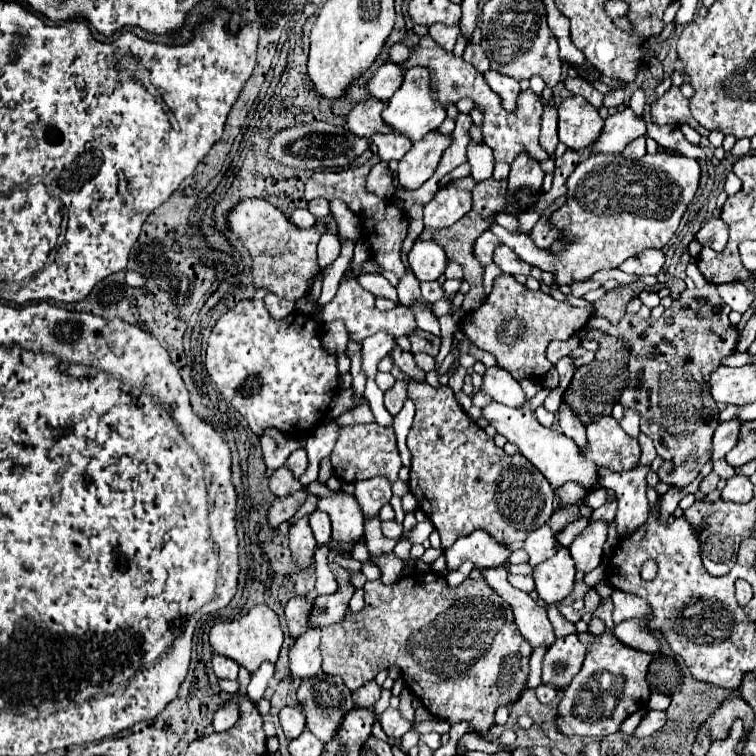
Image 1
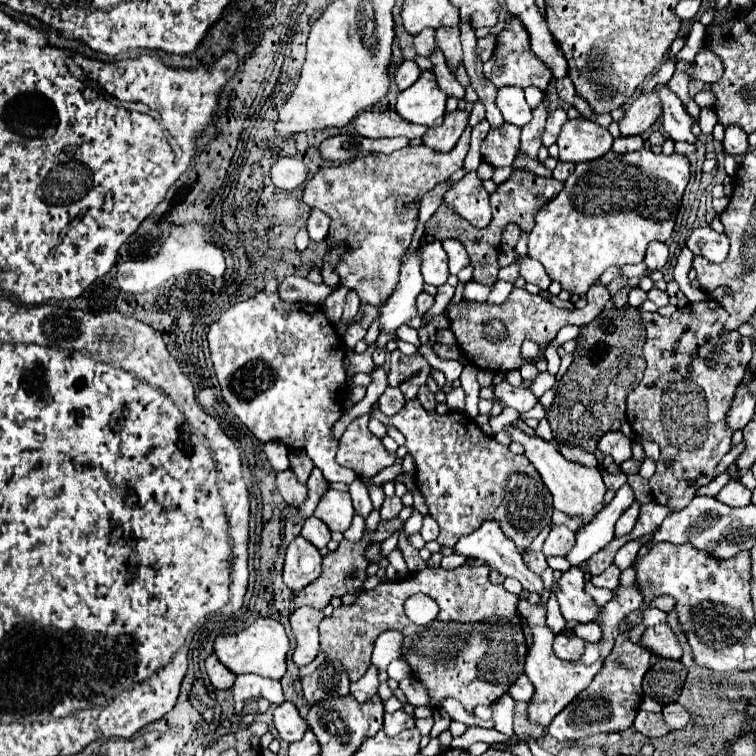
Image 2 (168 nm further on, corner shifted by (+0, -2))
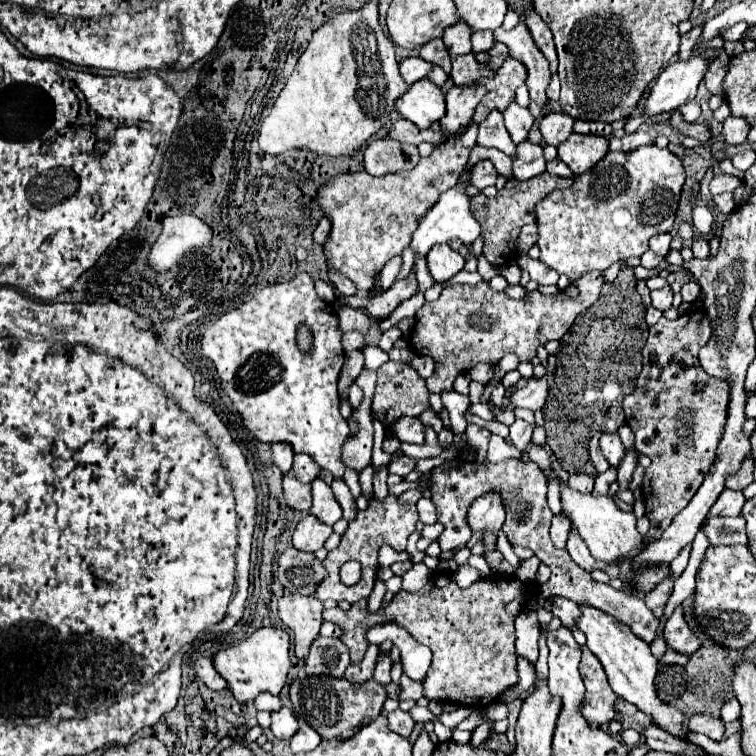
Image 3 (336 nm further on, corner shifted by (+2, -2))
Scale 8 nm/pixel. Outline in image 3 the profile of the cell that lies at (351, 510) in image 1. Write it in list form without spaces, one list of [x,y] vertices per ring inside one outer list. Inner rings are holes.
[[[319,478],[313,480],[313,506],[309,512],[327,526],[333,526],[337,520],[341,520],[341,506],[337,504],[331,488]]]

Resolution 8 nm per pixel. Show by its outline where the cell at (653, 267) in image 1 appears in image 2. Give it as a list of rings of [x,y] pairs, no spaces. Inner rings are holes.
[[[651,242],[645,254],[645,262],[649,270],[661,270],[669,260],[669,244],[665,242]]]

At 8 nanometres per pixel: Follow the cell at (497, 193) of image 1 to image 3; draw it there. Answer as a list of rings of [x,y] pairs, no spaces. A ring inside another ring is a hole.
[[[547,172],[529,178],[525,182],[519,182],[515,178],[511,178],[503,190],[499,190],[499,194],[495,198],[487,198],[485,194],[480,193],[470,198],[470,208],[481,225],[481,238],[483,238],[483,256],[487,258],[487,262],[495,268],[507,264],[513,260],[513,242],[519,234],[519,230],[525,224],[533,224],[535,222],[535,204],[539,200],[543,200],[549,192],[553,192],[555,188],[567,188],[571,186],[573,180],[571,178],[557,178],[551,176]]]

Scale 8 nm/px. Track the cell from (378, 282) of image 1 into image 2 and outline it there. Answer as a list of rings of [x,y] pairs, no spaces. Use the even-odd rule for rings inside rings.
[[[340,286],[325,300],[322,305],[322,310],[329,320],[329,323],[335,324],[341,319],[345,300],[350,291],[352,290],[345,286]]]

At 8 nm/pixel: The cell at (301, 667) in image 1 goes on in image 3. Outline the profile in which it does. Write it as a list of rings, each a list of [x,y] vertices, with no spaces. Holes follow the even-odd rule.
[[[289,594],[279,600],[279,618],[287,628],[293,630],[295,656],[299,660],[305,660],[313,640],[319,634],[323,624],[321,612],[323,604],[315,596]]]

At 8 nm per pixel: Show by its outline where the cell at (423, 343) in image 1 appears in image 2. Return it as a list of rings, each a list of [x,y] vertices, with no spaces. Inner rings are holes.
[[[401,350],[391,352],[391,368],[387,374],[387,384],[399,388],[405,400],[417,398],[417,390],[427,382],[431,366],[421,354],[405,356]]]

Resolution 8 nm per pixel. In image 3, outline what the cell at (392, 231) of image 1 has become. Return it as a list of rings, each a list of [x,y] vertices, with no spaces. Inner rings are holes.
[[[471,124],[465,134],[457,136],[457,138],[449,138],[443,144],[435,146],[435,150],[421,158],[417,162],[415,168],[405,170],[405,172],[395,172],[395,174],[385,174],[385,176],[369,176],[365,170],[361,172],[353,172],[353,174],[337,174],[335,178],[331,178],[329,182],[325,182],[319,190],[315,200],[319,202],[319,208],[325,212],[325,216],[331,222],[331,232],[329,238],[323,246],[323,254],[327,258],[327,264],[337,270],[339,274],[347,276],[359,292],[369,292],[375,284],[377,274],[381,272],[381,268],[393,258],[399,256],[411,242],[411,234],[417,228],[421,216],[427,212],[429,206],[433,206],[439,198],[441,192],[449,190],[451,186],[455,186],[461,170],[467,164],[467,156],[469,150],[475,146],[475,138],[477,138],[477,128],[479,124]]]

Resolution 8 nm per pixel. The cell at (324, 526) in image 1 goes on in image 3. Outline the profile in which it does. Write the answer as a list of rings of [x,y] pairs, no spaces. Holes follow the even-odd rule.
[[[307,514],[305,518],[301,518],[301,522],[295,528],[293,534],[293,546],[297,550],[303,552],[317,552],[319,548],[323,548],[325,540],[333,534],[331,526],[323,524],[321,520],[317,520],[315,516]]]

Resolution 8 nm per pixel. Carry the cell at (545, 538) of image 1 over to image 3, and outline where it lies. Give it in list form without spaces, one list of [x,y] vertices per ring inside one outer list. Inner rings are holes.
[[[563,514],[553,516],[553,524],[551,524],[551,540],[553,540],[553,546],[565,550],[567,538],[569,538],[569,522],[567,522],[567,518]]]

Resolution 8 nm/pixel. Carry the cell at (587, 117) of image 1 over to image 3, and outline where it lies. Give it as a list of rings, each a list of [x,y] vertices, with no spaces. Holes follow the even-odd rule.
[[[577,134],[569,136],[569,140],[557,146],[559,158],[573,170],[573,174],[581,174],[591,170],[609,150],[609,140],[605,136]]]

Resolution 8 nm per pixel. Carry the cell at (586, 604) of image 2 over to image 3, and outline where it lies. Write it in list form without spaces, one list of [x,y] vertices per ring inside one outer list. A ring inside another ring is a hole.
[[[579,604],[579,608],[581,608],[581,616],[575,622],[577,622],[579,630],[587,636],[587,648],[603,664],[613,692],[617,692],[617,696],[621,696],[623,700],[635,704],[639,710],[651,714],[653,720],[665,732],[685,738],[683,714],[677,708],[667,706],[657,698],[657,692],[653,686],[653,678],[657,674],[657,658],[651,654],[649,644],[645,644],[645,640],[641,640],[639,636],[633,636],[633,632],[629,632],[627,624],[613,620],[613,616],[605,616],[605,612],[601,612],[599,608],[593,608],[589,604]]]

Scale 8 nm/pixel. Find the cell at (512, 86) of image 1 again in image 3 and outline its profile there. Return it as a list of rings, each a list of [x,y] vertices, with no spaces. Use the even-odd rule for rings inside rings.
[[[513,100],[513,102],[509,104],[509,108],[505,108],[503,116],[505,116],[505,128],[509,130],[513,142],[515,142],[515,144],[525,142],[531,126],[533,126],[533,116],[529,114],[529,110],[527,110],[527,108],[521,108],[521,106]]]

